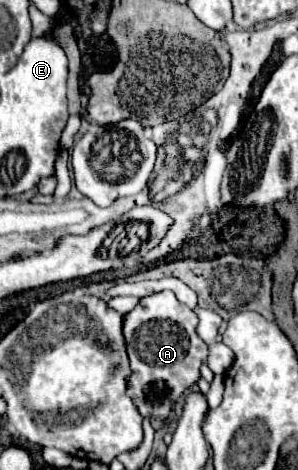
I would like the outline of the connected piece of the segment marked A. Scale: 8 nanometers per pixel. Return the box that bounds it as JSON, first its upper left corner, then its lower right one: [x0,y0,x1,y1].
[123,292,207,418]

